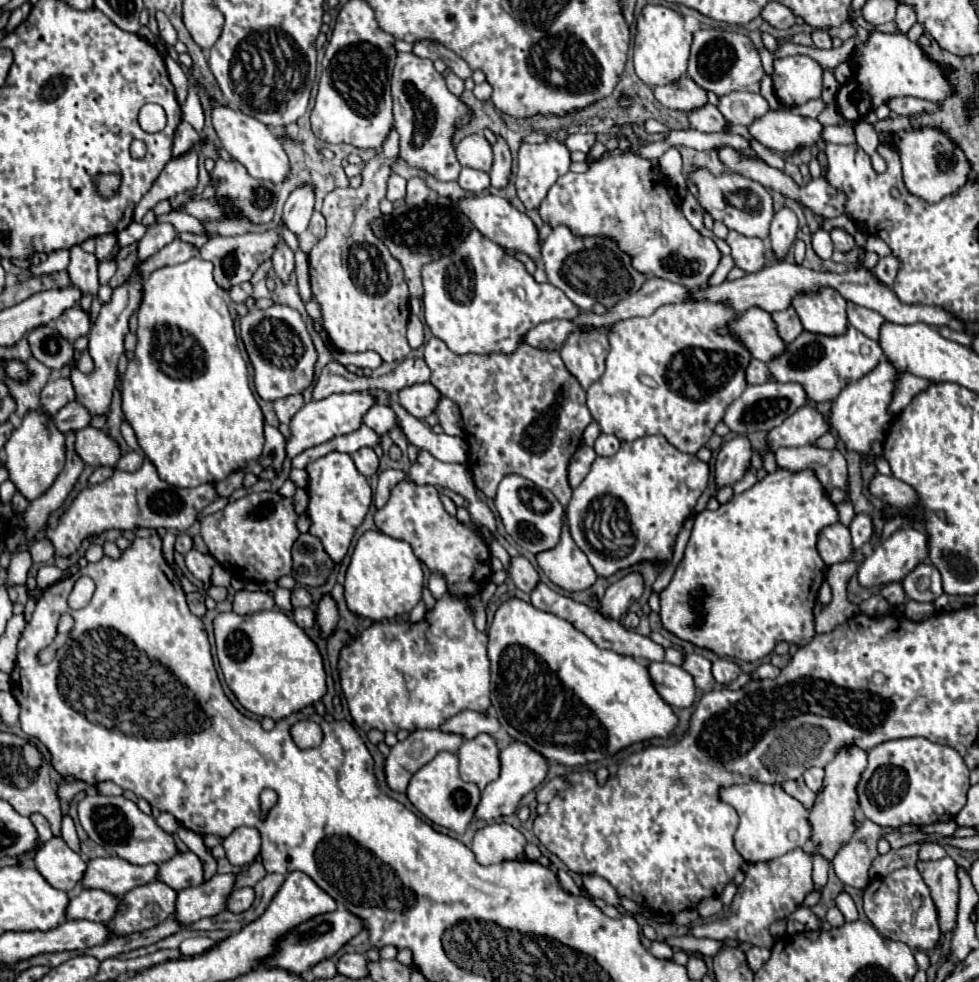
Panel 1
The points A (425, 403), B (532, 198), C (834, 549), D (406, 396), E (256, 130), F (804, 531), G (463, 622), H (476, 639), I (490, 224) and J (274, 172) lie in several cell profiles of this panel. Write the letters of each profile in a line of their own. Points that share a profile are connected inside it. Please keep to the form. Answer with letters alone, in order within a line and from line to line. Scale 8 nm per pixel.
A D
B
C
E J
F
G H
I

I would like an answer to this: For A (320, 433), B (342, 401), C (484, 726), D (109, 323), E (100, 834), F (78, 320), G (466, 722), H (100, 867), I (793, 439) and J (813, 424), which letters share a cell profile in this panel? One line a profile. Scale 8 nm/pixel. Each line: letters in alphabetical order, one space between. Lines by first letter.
A B
C G
D
E
F
H
I J

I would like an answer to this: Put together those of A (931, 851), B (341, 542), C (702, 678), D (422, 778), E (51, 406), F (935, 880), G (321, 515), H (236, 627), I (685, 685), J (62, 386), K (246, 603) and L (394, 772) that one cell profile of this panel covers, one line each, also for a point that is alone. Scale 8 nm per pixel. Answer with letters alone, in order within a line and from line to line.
A
B G
C
D
E J
F
H
I
K
L

